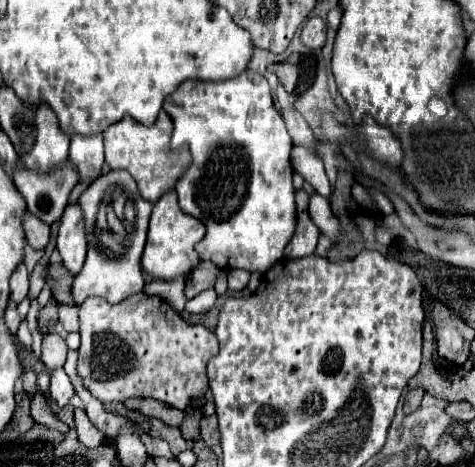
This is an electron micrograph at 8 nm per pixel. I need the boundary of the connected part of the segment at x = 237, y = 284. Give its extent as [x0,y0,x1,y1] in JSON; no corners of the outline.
[228,270,250,290]

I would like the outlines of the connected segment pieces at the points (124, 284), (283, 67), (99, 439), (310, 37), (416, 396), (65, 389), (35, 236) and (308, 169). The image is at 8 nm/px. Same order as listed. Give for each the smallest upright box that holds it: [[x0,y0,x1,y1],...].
[[72,170,152,308],[270,62,298,92],[74,408,104,448],[302,18,326,48],[406,388,424,410],[50,368,74,406],[22,212,50,248],[292,148,332,198]]

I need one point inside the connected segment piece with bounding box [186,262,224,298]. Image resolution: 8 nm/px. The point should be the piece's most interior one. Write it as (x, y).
(204, 277)

